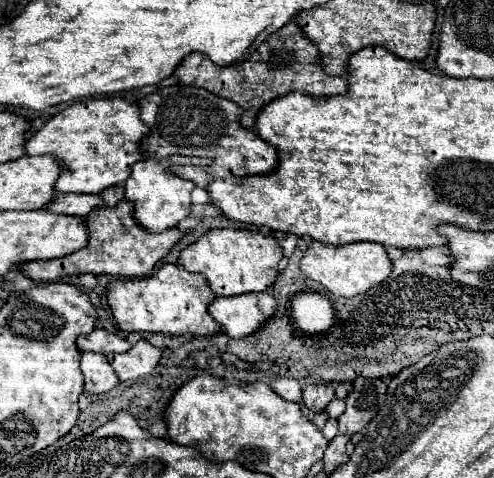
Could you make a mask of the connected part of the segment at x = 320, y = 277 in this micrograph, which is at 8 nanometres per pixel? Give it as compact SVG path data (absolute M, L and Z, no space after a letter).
M312 242L304 258L300 260L300 270L308 278L324 284L334 296L350 298L384 282L392 272L392 262L386 256L386 248L376 242L352 242L352 244L340 244L340 246Z

